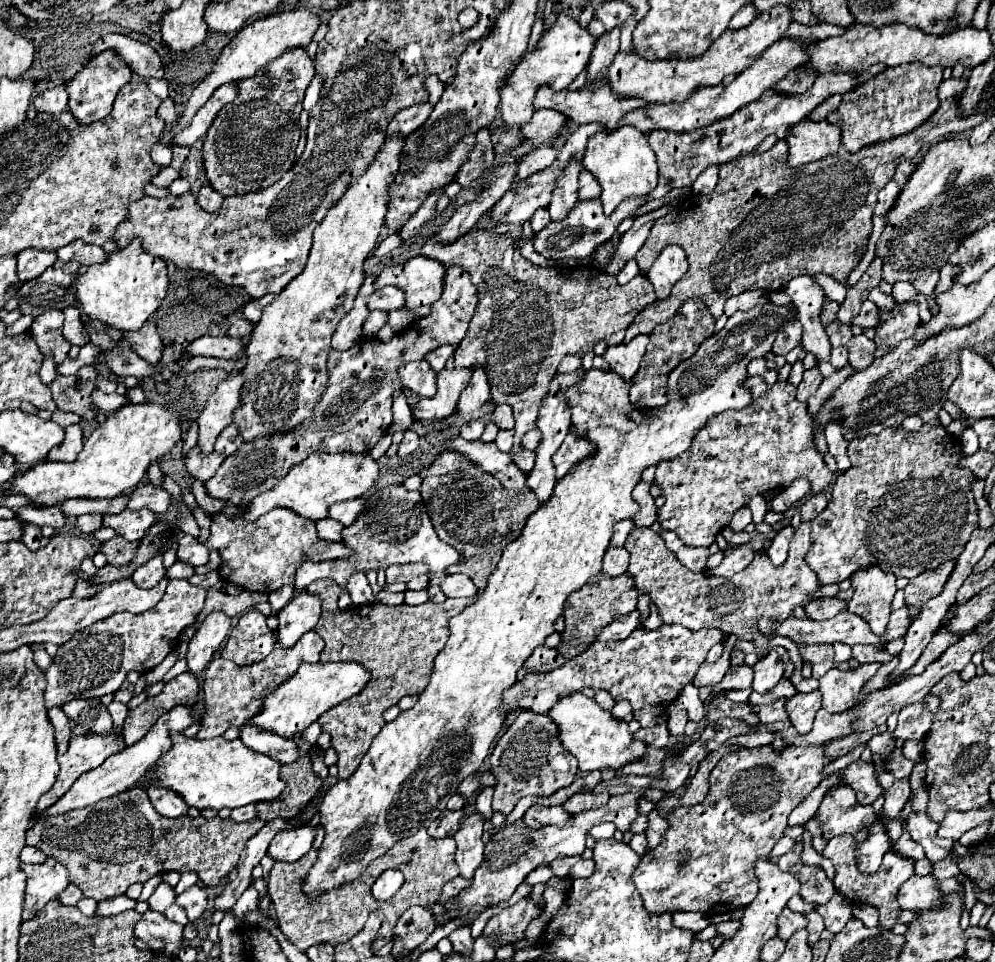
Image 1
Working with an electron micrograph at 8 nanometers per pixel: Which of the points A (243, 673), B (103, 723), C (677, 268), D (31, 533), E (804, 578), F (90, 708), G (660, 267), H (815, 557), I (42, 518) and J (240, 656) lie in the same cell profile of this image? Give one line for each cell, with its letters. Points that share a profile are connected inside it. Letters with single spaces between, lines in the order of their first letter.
A
B F
C G
D
E
H
I
J

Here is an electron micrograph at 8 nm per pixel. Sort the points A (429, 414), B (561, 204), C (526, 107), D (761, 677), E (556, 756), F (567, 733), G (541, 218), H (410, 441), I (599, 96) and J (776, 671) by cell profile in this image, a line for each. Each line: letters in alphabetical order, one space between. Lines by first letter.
A
B
C
D J
E
F
G
H
I

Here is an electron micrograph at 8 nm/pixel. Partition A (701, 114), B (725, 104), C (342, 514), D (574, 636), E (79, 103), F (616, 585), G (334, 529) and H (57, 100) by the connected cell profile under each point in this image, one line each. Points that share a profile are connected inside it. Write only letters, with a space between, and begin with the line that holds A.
A B
C
D F
E
G
H

